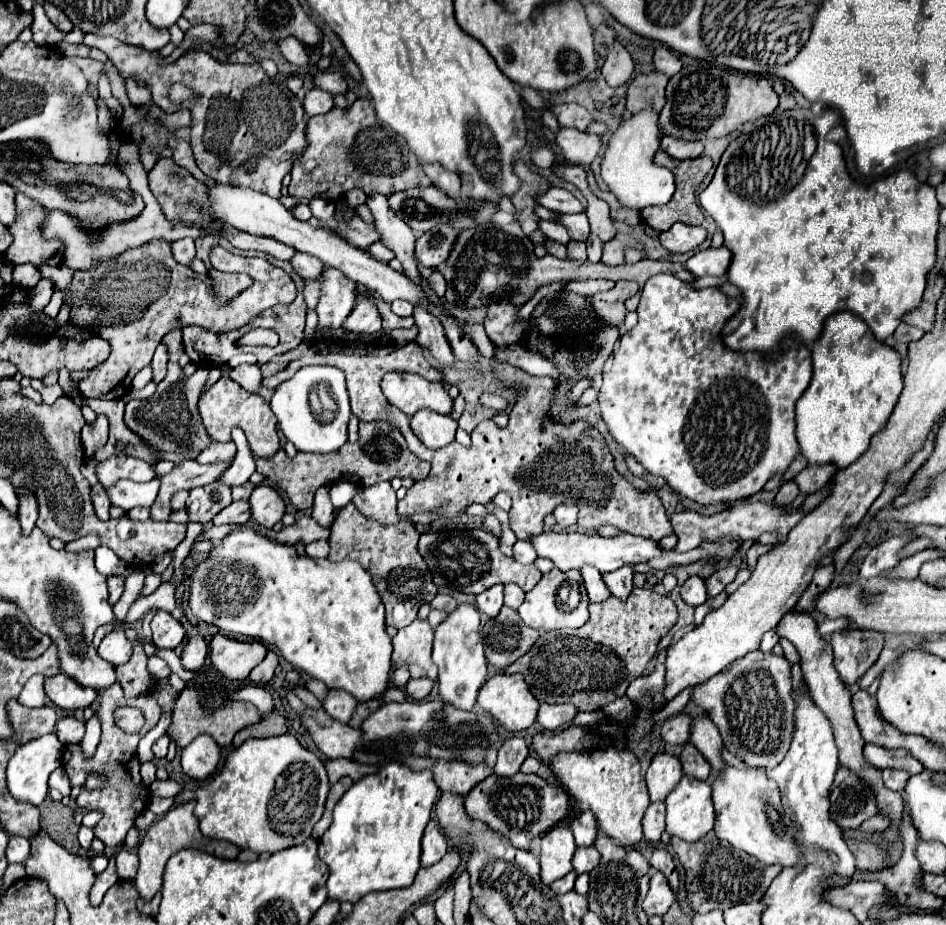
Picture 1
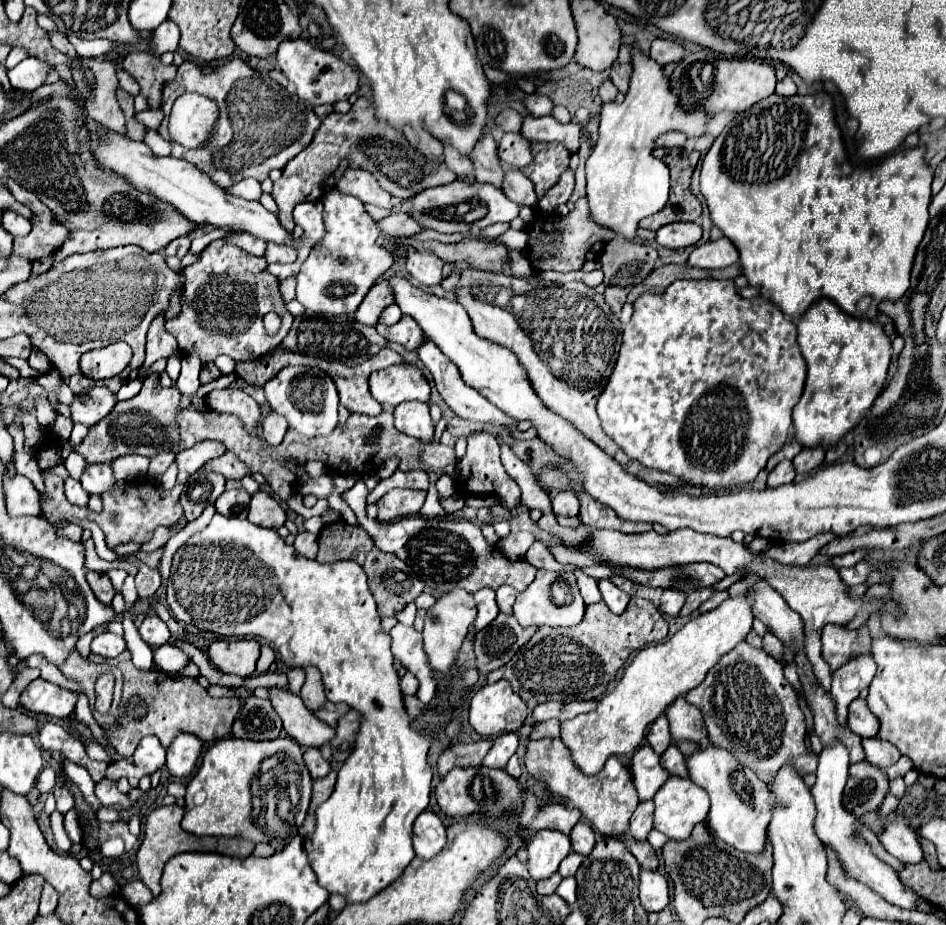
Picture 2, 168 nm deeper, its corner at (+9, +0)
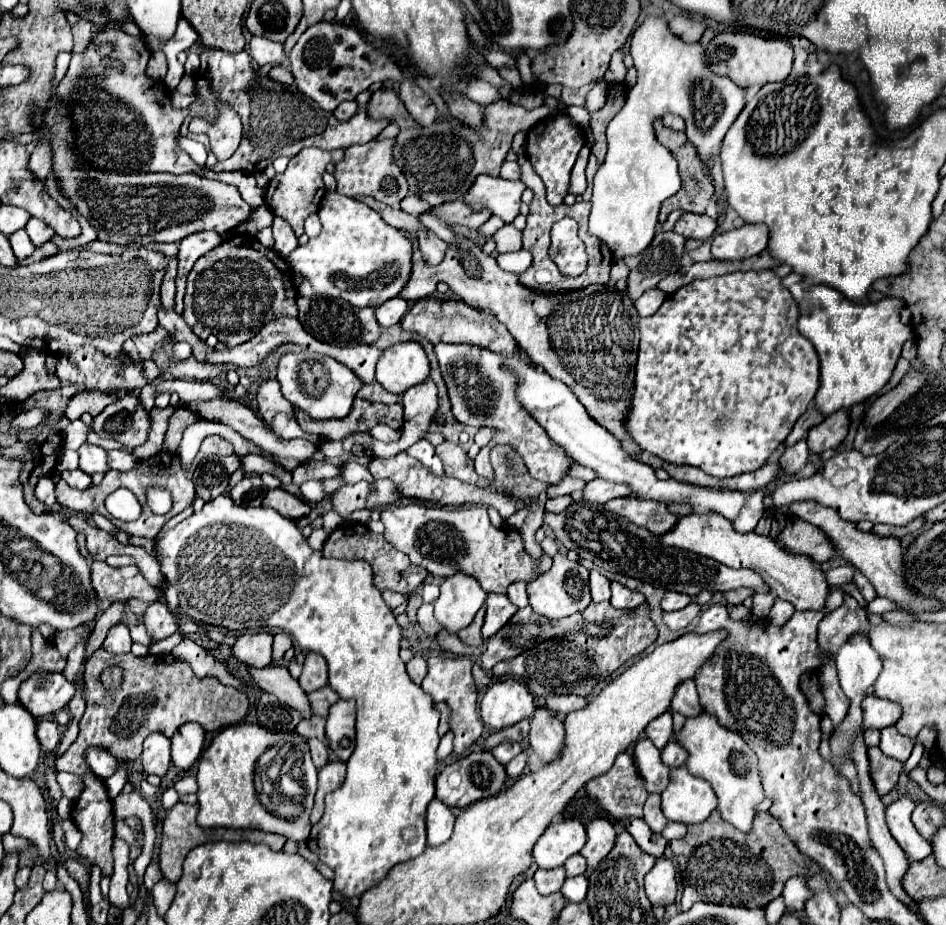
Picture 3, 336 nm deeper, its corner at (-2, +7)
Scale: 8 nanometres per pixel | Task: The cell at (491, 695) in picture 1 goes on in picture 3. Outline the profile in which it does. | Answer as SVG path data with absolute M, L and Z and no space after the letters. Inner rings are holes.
M513 678L493 682L481 698L479 714L483 724L501 730L529 718L535 710L533 694Z

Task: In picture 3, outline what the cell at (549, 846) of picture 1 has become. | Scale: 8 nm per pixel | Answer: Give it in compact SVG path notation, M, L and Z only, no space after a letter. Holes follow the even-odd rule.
M565 818L553 822L545 834L533 846L533 858L539 868L557 868L565 860L577 854L587 842L585 826L577 818Z

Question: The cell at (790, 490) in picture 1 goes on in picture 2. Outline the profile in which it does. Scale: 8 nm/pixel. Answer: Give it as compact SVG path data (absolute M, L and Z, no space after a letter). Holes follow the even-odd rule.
M784 461L770 473L768 487L774 489L774 487L780 487L780 485L788 485L794 479L796 479L796 473L794 473L794 467L792 467L792 461Z

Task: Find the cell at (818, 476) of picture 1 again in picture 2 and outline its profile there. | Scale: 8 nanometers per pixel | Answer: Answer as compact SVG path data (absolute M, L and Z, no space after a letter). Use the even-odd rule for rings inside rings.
M816 447L816 449L802 449L802 453L796 455L796 459L792 463L794 463L794 469L798 475L808 475L816 467L820 467L822 461L824 461L824 449Z

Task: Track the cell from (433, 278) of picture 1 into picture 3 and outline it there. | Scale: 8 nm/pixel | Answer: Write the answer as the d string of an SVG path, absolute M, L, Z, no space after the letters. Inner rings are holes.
M417 230L417 238L419 238L419 248L425 256L427 264L439 264L445 256L447 250L447 242L443 242L437 234L433 234L431 230Z

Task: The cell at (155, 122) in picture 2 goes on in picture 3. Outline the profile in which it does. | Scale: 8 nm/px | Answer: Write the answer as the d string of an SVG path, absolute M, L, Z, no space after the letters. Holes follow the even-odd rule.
M184 136L177 138L179 147L187 152L189 156L199 165L204 166L207 159L207 151L203 144Z

